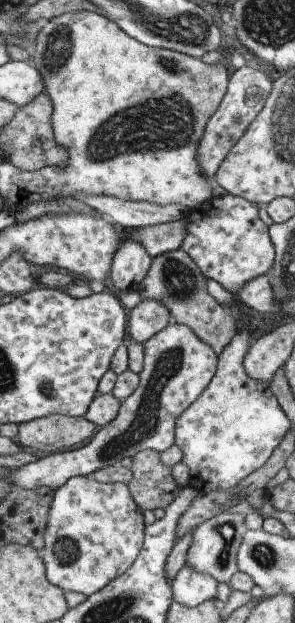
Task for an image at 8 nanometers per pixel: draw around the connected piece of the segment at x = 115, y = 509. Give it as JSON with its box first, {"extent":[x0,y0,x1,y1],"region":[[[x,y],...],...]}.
{"extent":[39,475,144,596],"region":[[[88,475],[71,477],[56,488],[44,525],[44,543],[39,554],[47,582],[62,591],[73,591],[83,596],[93,594],[123,574],[135,560],[144,535],[141,510],[131,498],[128,486],[125,483],[100,483]]]}

